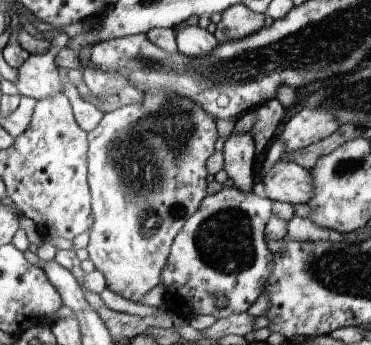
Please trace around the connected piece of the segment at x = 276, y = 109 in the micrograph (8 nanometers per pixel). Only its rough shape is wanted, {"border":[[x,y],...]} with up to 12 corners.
{"border":[[277,99],[254,109],[250,133],[256,154],[269,141],[286,111]]}

